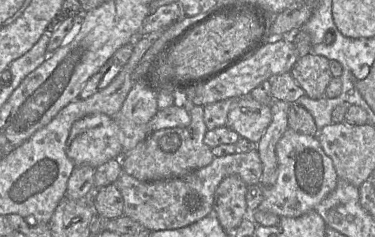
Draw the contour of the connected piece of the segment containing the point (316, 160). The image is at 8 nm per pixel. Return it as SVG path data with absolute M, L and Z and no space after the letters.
M287 129L276 144L277 178L269 187L263 187L263 200L258 209L281 217L299 217L311 210L326 198L337 186L338 176L330 157L322 149L317 136L311 136Z

